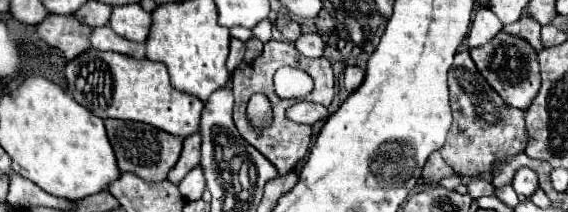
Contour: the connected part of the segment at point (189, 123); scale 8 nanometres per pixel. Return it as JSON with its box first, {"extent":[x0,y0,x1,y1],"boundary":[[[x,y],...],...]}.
{"extent":[65,48,203,138],"boundary":[[[97,48],[85,50],[65,66],[65,78],[73,98],[99,118],[121,118],[145,122],[169,134],[187,138],[199,128],[203,102],[193,94],[179,92],[171,86],[165,64],[153,60],[135,60]]]}

